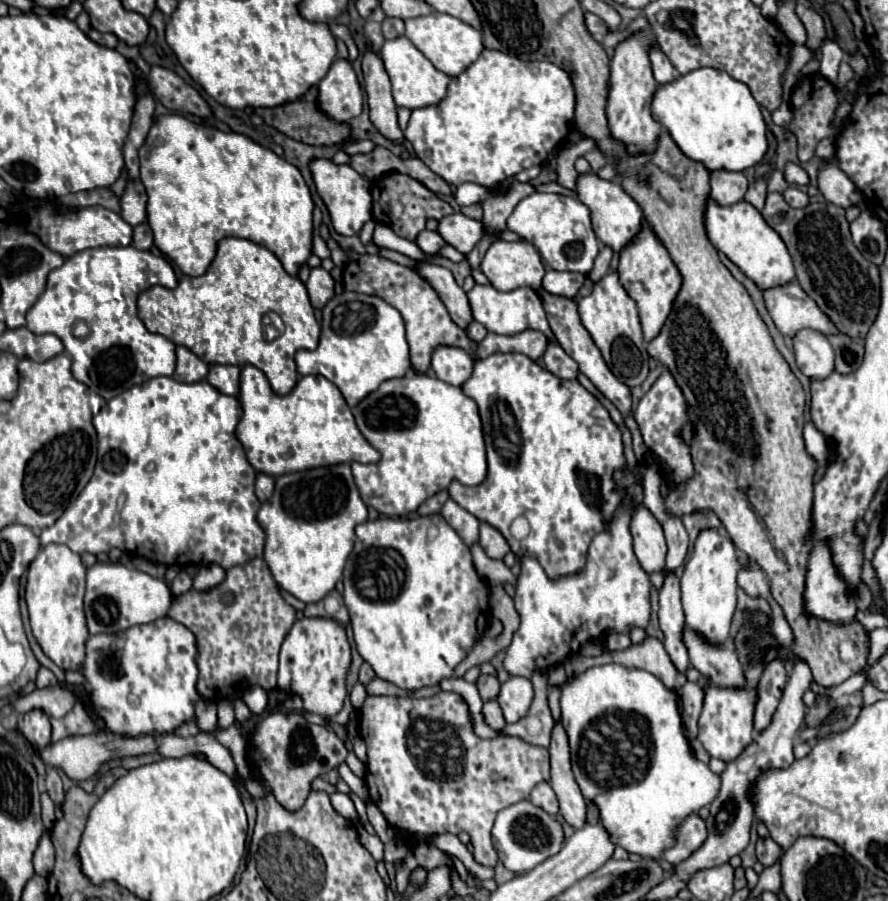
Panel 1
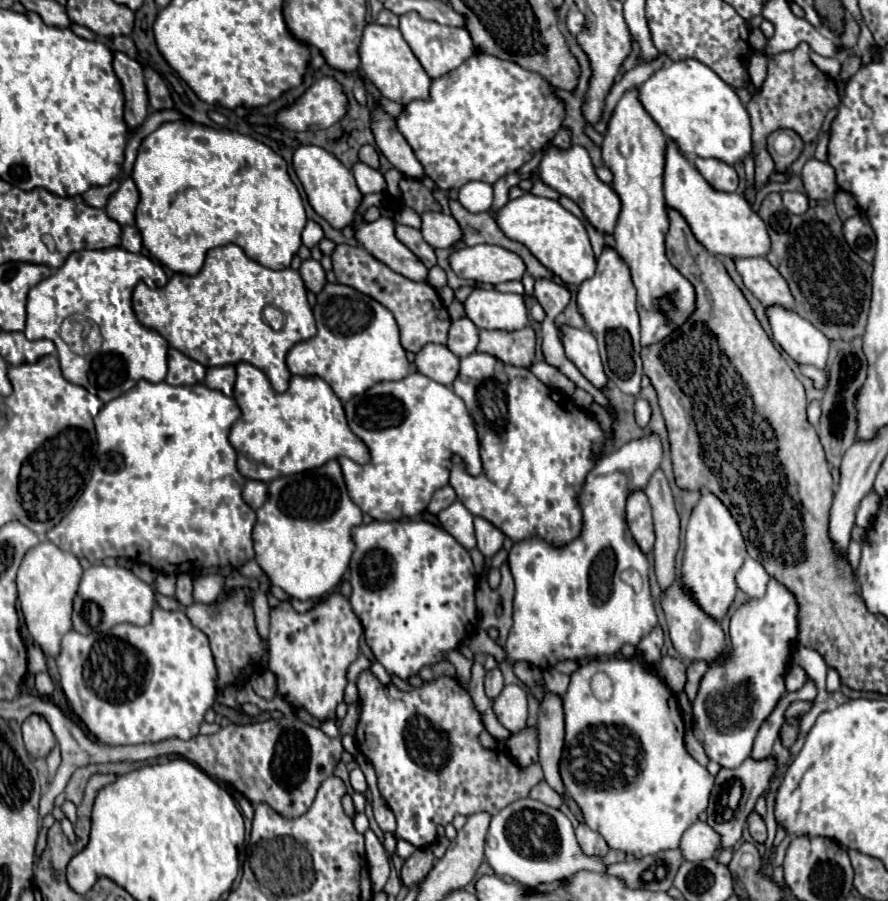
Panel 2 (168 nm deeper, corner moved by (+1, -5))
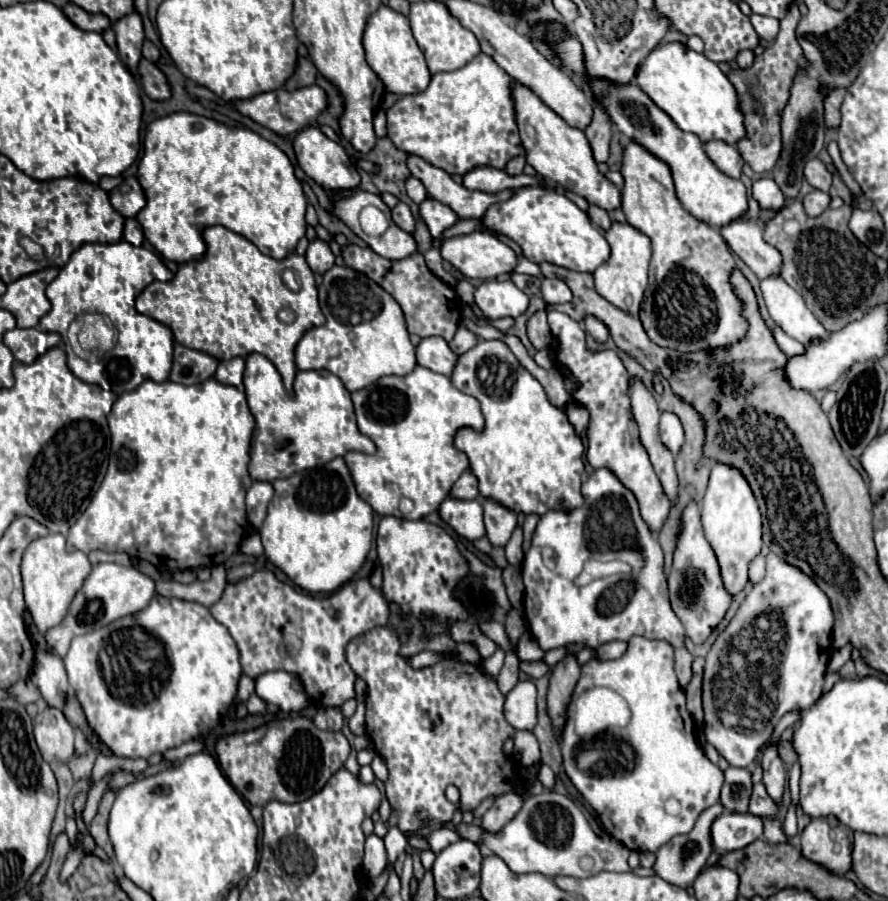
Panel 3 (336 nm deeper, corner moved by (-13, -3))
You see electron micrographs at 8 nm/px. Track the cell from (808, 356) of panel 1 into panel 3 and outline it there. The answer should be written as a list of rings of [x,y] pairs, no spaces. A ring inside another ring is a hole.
[[[766,277],[760,281],[762,295],[768,307],[770,317],[776,325],[780,325],[790,337],[800,343],[810,343],[812,337],[826,337],[826,329],[806,307],[800,293],[796,293],[786,281],[778,277]]]

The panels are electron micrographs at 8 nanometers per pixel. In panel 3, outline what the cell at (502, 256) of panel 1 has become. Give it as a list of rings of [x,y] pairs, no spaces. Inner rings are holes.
[[[474,231],[468,235],[450,237],[442,243],[440,255],[444,261],[448,261],[452,267],[456,267],[468,279],[494,279],[502,273],[514,271],[514,267],[518,263],[516,253],[506,243],[502,243],[500,239],[490,235],[488,231]]]

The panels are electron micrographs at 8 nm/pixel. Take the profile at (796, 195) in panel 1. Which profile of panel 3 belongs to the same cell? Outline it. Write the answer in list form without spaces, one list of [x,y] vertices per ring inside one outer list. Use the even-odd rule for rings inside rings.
[[[812,191],[810,195],[806,195],[804,199],[804,209],[810,217],[818,217],[824,209],[828,209],[830,205],[830,195],[824,191]]]

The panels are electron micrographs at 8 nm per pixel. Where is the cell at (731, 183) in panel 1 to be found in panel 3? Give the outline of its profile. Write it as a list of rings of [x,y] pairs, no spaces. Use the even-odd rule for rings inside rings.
[[[706,141],[704,151],[710,157],[710,161],[728,177],[738,179],[742,173],[742,155],[734,145],[726,145],[724,141]]]

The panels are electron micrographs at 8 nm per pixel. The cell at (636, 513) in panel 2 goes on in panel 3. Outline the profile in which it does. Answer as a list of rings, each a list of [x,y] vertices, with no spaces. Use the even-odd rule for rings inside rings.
[[[550,311],[547,315],[548,325],[552,335],[556,337],[556,367],[562,367],[570,373],[570,377],[576,379],[578,387],[574,389],[574,399],[580,407],[584,407],[590,413],[590,421],[586,427],[588,447],[586,447],[586,461],[594,469],[610,469],[622,485],[626,485],[634,497],[638,499],[640,513],[644,521],[648,523],[650,531],[658,531],[668,517],[670,511],[670,499],[666,493],[662,493],[662,485],[650,465],[648,453],[638,437],[638,425],[634,425],[634,417],[630,413],[630,375],[612,349],[602,351],[590,351],[586,347],[586,331],[582,329],[582,323],[574,321],[566,313]]]

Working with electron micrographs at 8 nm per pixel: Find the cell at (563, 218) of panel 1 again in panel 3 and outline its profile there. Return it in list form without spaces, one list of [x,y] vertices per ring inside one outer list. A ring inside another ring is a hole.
[[[520,187],[506,201],[498,201],[488,207],[482,217],[482,227],[500,235],[506,235],[520,245],[522,255],[532,263],[550,261],[554,265],[592,273],[600,267],[610,247],[598,227],[594,227],[584,211],[580,211],[568,197],[550,191],[548,187]]]

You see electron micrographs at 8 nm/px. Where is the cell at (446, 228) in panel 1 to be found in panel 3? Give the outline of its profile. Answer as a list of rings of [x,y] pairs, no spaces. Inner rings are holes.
[[[424,199],[420,203],[420,215],[422,215],[424,223],[428,225],[428,231],[432,237],[440,237],[444,229],[448,229],[450,225],[454,225],[458,221],[456,213],[448,205],[444,205],[436,199]]]

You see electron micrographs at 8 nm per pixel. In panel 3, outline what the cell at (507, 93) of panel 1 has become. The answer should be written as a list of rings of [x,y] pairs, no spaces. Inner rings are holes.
[[[478,53],[462,69],[434,73],[422,93],[400,97],[386,109],[388,115],[388,137],[392,143],[446,173],[464,175],[476,165],[504,169],[508,159],[524,155],[514,121],[512,77],[484,53]]]

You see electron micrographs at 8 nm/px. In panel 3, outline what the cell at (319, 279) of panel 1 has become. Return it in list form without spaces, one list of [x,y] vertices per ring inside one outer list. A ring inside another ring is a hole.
[[[314,239],[306,249],[306,261],[314,273],[324,273],[334,265],[334,253],[330,251],[326,241]]]

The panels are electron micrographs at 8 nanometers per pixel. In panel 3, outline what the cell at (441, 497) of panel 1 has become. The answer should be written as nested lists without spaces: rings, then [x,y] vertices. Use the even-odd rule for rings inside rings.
[[[466,469],[462,473],[462,477],[454,483],[450,495],[456,497],[456,499],[476,499],[480,495],[480,491],[478,491],[478,479],[474,477],[474,473],[470,469]]]

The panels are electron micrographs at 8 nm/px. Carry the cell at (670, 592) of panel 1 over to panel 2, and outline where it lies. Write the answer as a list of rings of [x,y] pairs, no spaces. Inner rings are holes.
[[[658,469],[644,491],[650,499],[654,513],[654,529],[656,529],[656,545],[654,545],[654,571],[658,577],[658,585],[666,591],[678,577],[676,571],[676,553],[678,553],[678,535],[680,535],[680,519],[674,509],[670,485],[662,469]]]

